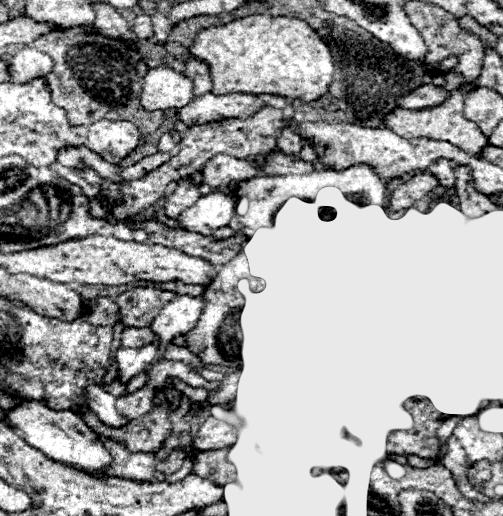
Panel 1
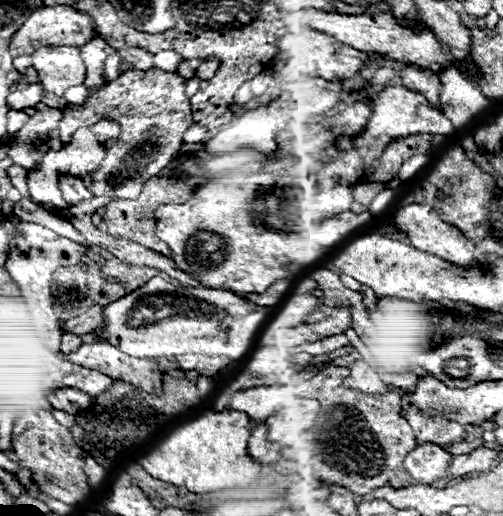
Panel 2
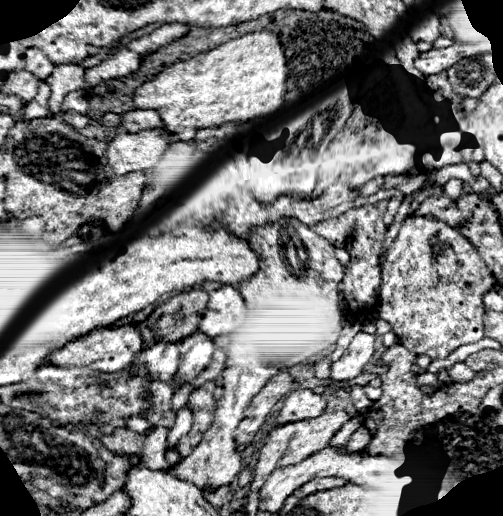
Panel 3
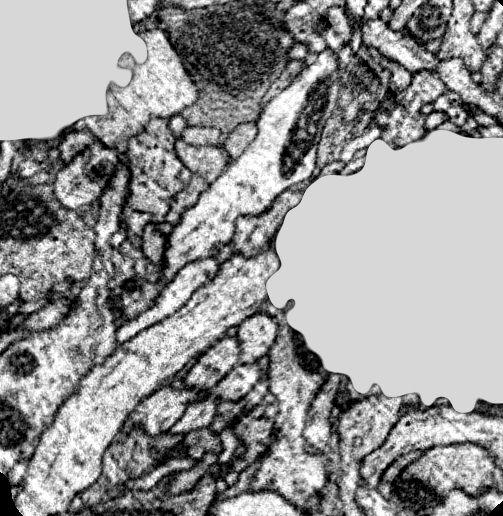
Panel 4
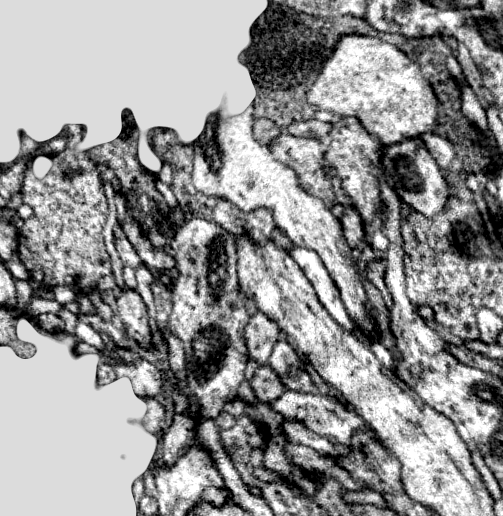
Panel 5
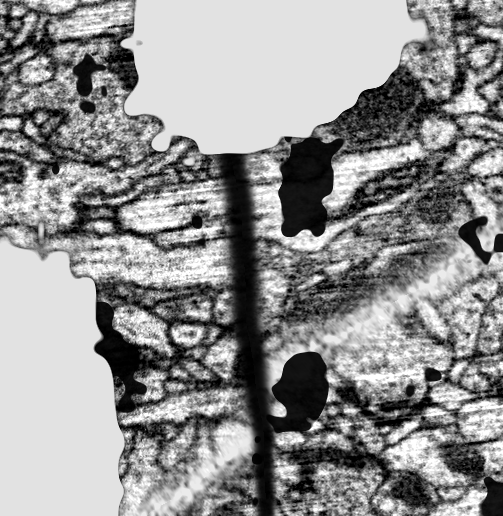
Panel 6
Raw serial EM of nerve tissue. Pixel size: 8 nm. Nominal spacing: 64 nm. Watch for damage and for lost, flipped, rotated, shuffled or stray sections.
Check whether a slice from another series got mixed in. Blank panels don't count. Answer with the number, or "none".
none

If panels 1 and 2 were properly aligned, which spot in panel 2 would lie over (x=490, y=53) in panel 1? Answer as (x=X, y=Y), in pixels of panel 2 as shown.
(x=5, y=434)

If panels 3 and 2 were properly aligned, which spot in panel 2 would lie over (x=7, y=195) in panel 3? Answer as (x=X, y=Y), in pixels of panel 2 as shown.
(x=411, y=448)

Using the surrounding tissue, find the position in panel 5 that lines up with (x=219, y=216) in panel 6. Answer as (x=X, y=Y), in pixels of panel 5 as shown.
(x=319, y=261)

